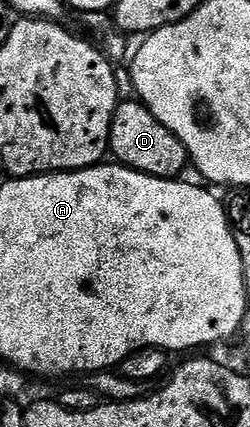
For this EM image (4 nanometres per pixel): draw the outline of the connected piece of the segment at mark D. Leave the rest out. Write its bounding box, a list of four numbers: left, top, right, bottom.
[110,99,188,178]

